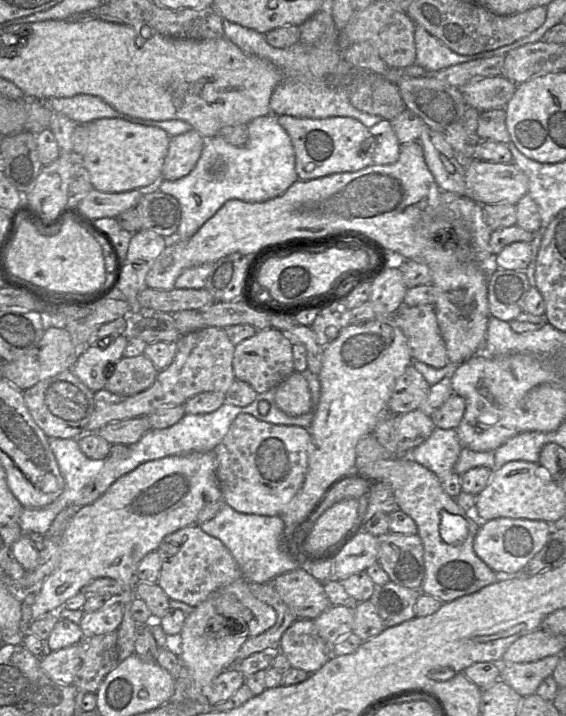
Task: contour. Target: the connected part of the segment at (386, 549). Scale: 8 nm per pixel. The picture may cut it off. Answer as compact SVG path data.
M391 533L378 537L378 563L394 583L420 590L424 576L424 548L416 535Z

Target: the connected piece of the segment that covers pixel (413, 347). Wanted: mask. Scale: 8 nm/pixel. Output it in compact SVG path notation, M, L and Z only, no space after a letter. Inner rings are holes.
M427 304L427 305L421 305L421 306L415 306L415 307L406 307L406 306L403 305L391 318L381 318L381 319L392 320L394 325L397 326L398 328L400 328L403 331L404 335L406 336L406 338L408 340L408 345L409 345L411 356L412 356L413 360L421 361L421 362L423 362L427 365L430 365L433 368L443 368L445 365L447 365L447 363L450 362L449 359L448 359L448 355L447 355L446 345L445 345L445 342L442 338L440 328L439 328L439 325L438 325L434 305Z

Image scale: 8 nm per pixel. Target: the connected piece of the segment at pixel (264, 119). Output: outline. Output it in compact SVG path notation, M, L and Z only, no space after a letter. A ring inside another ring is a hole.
M268 114L255 118L247 124L247 127L249 137L245 146L233 146L220 136L206 139L200 158L188 175L174 181L163 179L159 182L157 191L172 195L181 207L181 220L174 239L191 238L228 200L264 202L282 195L299 180L295 170L295 152L291 139L278 123L277 116Z

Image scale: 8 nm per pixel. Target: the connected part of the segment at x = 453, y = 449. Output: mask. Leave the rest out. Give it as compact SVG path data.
M436 427L426 441L410 451L410 458L443 480L454 471L461 450L462 445L455 429Z

